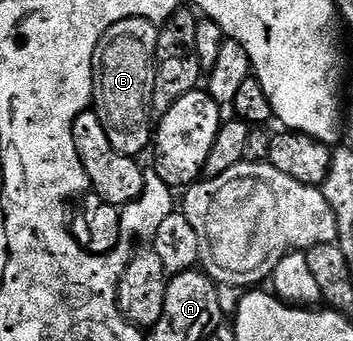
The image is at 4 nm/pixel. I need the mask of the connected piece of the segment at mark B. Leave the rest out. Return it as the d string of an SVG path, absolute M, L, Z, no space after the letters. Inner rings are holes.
M124 18L102 36L92 61L92 106L119 154L140 156L154 142L152 97L156 83L157 23L147 18Z

